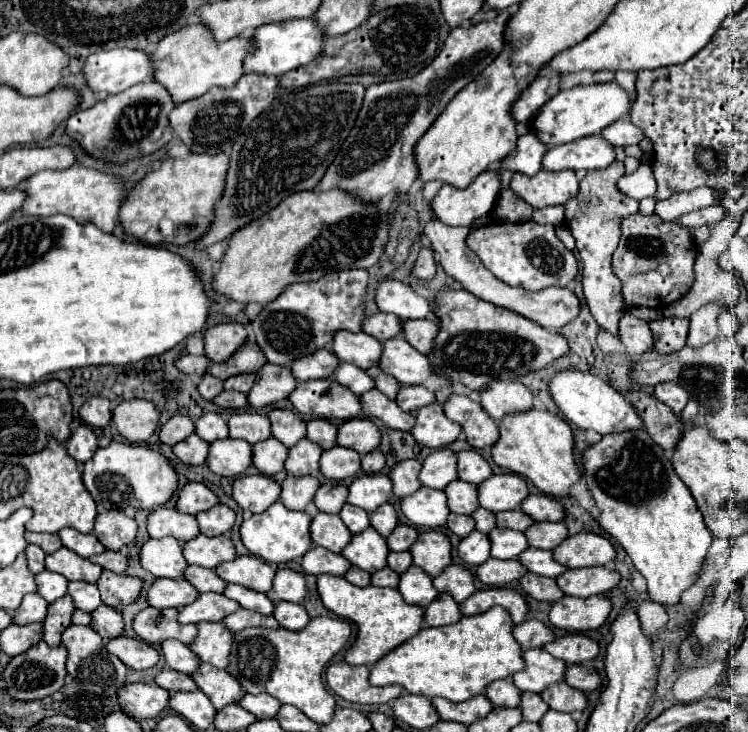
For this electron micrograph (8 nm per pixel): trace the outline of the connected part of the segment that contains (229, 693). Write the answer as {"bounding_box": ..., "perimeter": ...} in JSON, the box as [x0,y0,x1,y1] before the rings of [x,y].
{"bounding_box":[193,663,243,709],"perimeter":[[[201,663],[199,671],[193,675],[193,681],[217,709],[237,703],[243,697],[241,685],[227,671],[221,671],[209,663]]]}

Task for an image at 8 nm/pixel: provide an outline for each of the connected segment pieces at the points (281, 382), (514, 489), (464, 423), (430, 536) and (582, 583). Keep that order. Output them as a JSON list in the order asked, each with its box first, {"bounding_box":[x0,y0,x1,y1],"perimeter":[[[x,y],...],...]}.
[{"bounding_box":[247,363,297,409],"perimeter":[[[267,363],[257,371],[257,381],[253,383],[253,389],[247,393],[247,401],[255,409],[265,407],[275,401],[287,399],[295,387],[297,381],[293,379],[289,367]]]},{"bounding_box":[479,473,529,513],"perimeter":[[[513,473],[493,475],[479,485],[481,507],[493,513],[519,509],[527,495],[529,495],[529,489],[525,479]]]},{"bounding_box":[443,393,499,449],"perimeter":[[[453,393],[445,403],[443,403],[443,413],[461,425],[465,439],[471,447],[483,449],[491,447],[499,439],[499,429],[497,423],[483,411],[483,407],[475,401],[471,401],[465,395]]]},{"bounding_box":[409,531,451,577],"perimeter":[[[425,531],[419,533],[417,541],[409,549],[413,555],[413,563],[431,577],[437,577],[451,565],[451,541],[441,531]]]},{"bounding_box":[557,567,621,597],"perimeter":[[[581,567],[567,569],[557,577],[557,585],[565,595],[593,597],[611,591],[621,581],[621,575],[611,567]]]}]

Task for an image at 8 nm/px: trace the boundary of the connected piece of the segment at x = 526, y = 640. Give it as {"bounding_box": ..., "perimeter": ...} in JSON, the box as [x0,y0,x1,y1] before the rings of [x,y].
{"bounding_box":[513,619,555,649],"perimeter":[[[527,619],[513,629],[513,637],[519,641],[523,649],[533,649],[533,647],[543,647],[555,639],[555,633],[551,627],[547,627],[541,621]]]}

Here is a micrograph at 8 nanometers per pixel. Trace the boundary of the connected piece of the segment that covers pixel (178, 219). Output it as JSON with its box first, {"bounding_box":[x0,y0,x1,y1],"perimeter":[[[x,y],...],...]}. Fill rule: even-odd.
{"bounding_box":[119,155,229,245],"perimeter":[[[187,155],[181,159],[165,159],[159,169],[149,171],[121,203],[119,221],[123,231],[143,243],[175,243],[191,245],[195,243],[213,221],[213,205],[223,195],[225,173],[229,167],[227,155]],[[169,219],[175,229],[169,237],[159,231],[159,223]]]}

